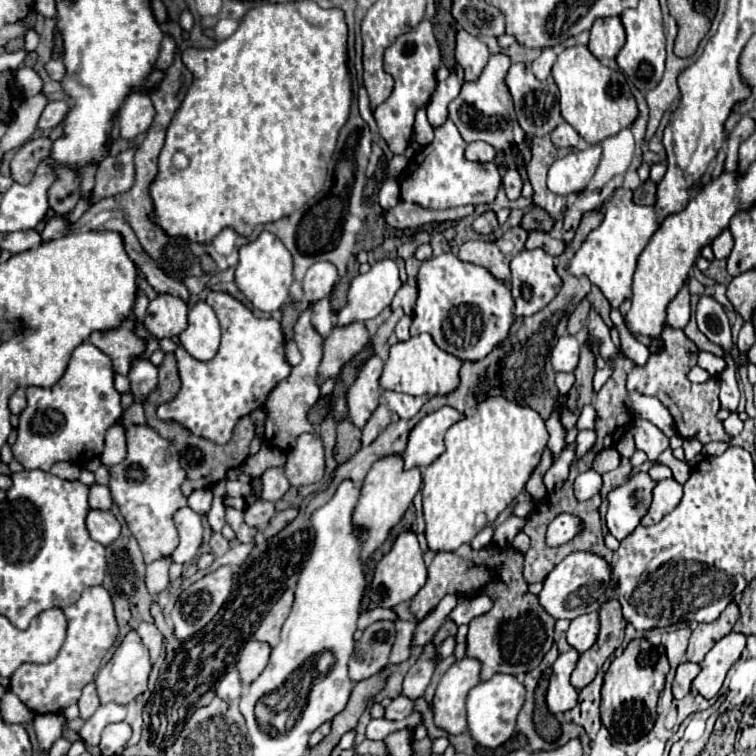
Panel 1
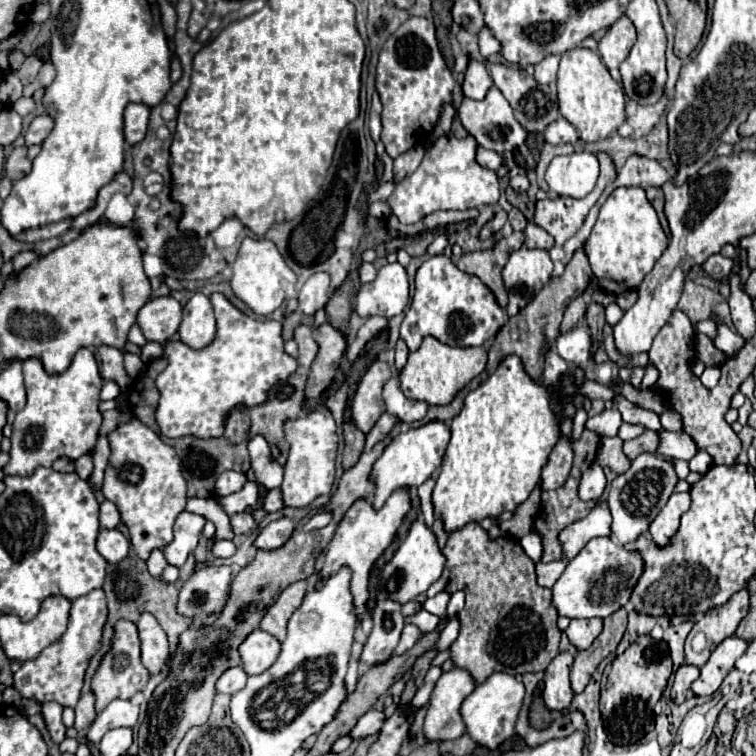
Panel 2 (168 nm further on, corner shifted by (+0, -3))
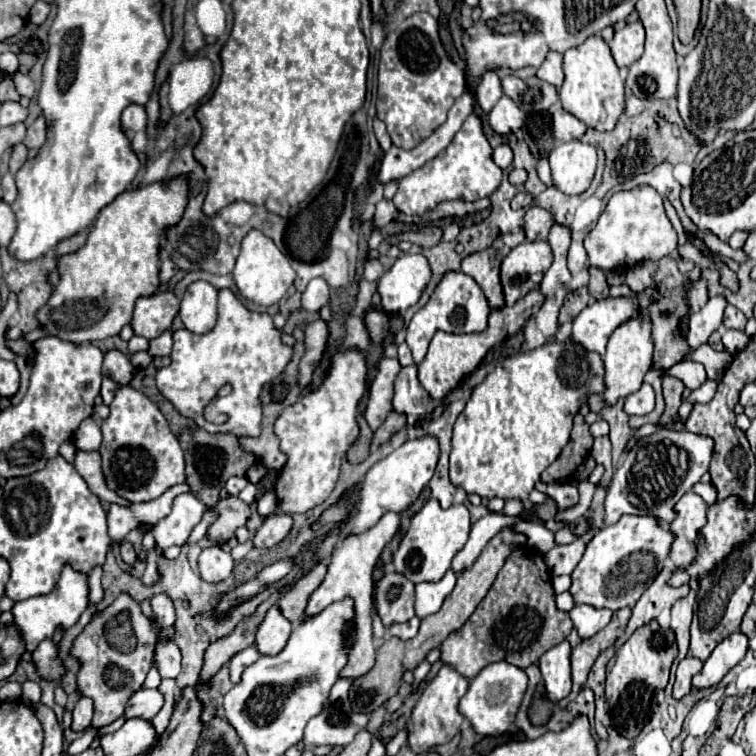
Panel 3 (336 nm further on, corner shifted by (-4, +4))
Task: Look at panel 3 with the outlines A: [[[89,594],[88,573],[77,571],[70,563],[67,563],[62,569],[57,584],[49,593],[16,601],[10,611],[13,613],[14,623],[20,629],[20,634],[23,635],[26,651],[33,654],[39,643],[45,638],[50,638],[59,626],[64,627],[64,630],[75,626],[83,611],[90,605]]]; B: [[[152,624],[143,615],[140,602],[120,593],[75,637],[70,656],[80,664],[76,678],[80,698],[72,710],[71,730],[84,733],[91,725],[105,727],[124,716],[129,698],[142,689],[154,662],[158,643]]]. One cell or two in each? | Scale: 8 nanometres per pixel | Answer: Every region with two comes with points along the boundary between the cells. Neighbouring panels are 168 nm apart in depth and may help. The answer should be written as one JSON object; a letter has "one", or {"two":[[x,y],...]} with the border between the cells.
{"A":"one","B":{"two":[[80,696],[87,696],[93,703],[92,724]]}}

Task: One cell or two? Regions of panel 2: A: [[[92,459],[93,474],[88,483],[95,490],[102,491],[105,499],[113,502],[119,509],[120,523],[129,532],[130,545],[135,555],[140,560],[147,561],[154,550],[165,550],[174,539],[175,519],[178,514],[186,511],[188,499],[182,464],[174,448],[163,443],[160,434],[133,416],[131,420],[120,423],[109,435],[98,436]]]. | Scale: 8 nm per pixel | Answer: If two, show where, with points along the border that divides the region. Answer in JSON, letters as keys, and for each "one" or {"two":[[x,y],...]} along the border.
{"A":{"two":[[106,436],[110,447],[110,455],[103,472],[100,489]]}}

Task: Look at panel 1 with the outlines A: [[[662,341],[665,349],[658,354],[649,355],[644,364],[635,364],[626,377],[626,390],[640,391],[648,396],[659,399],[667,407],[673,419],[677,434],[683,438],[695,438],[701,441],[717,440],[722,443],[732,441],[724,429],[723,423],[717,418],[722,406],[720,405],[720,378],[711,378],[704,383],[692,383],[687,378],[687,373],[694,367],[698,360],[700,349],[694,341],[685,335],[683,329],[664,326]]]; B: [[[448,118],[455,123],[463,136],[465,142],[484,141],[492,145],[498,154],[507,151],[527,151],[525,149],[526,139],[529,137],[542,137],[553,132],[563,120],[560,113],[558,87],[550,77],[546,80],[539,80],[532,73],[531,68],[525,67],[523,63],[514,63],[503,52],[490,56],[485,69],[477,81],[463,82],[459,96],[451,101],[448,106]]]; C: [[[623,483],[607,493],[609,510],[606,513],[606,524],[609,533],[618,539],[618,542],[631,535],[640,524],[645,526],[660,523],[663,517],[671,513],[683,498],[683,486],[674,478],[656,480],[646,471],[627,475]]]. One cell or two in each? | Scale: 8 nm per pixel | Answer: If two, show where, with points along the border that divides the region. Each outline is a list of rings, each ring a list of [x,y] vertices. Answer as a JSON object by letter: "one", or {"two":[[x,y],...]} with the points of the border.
{"A":"one","B":{"two":[[511,61],[504,76],[504,83],[512,99],[518,125],[527,137]]},"C":{"two":[[658,480],[654,486],[648,510],[642,517],[641,523]]}}

